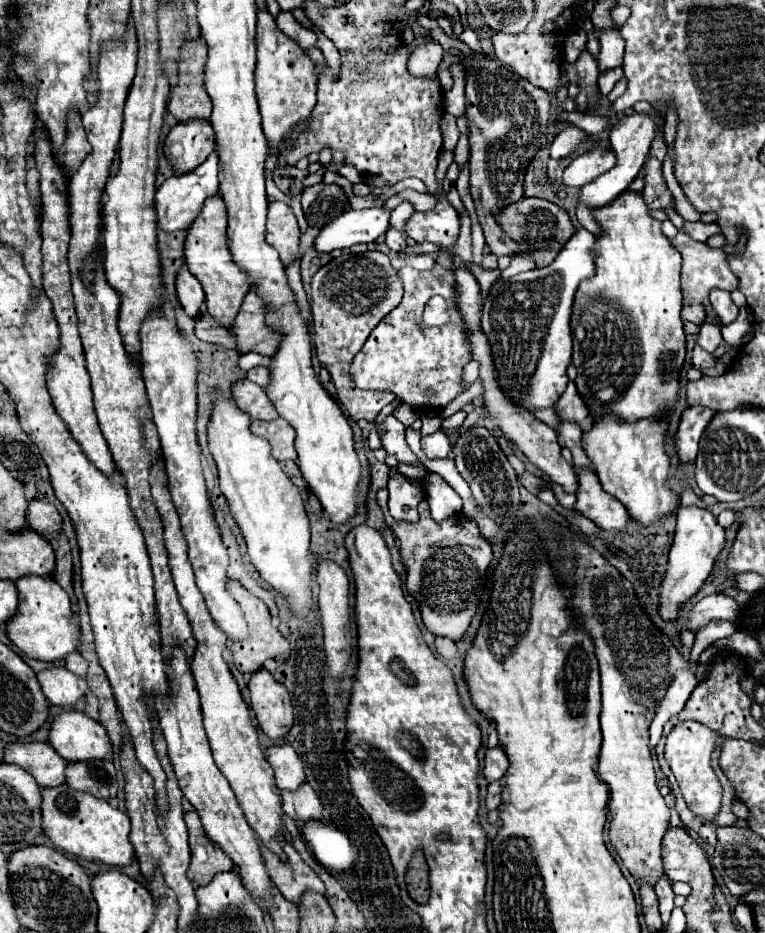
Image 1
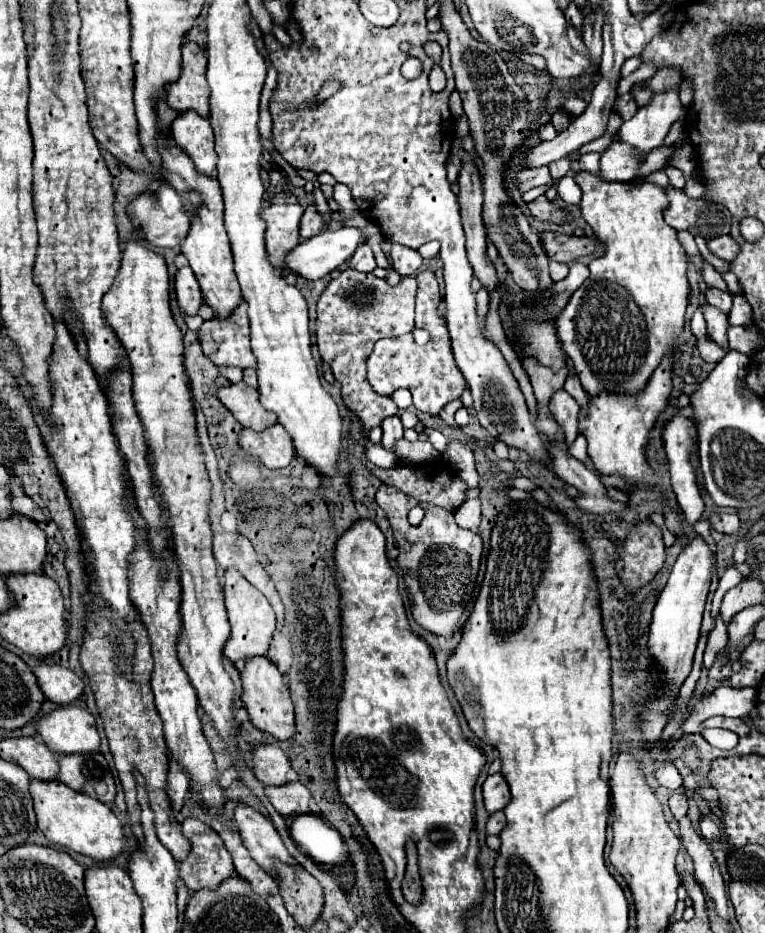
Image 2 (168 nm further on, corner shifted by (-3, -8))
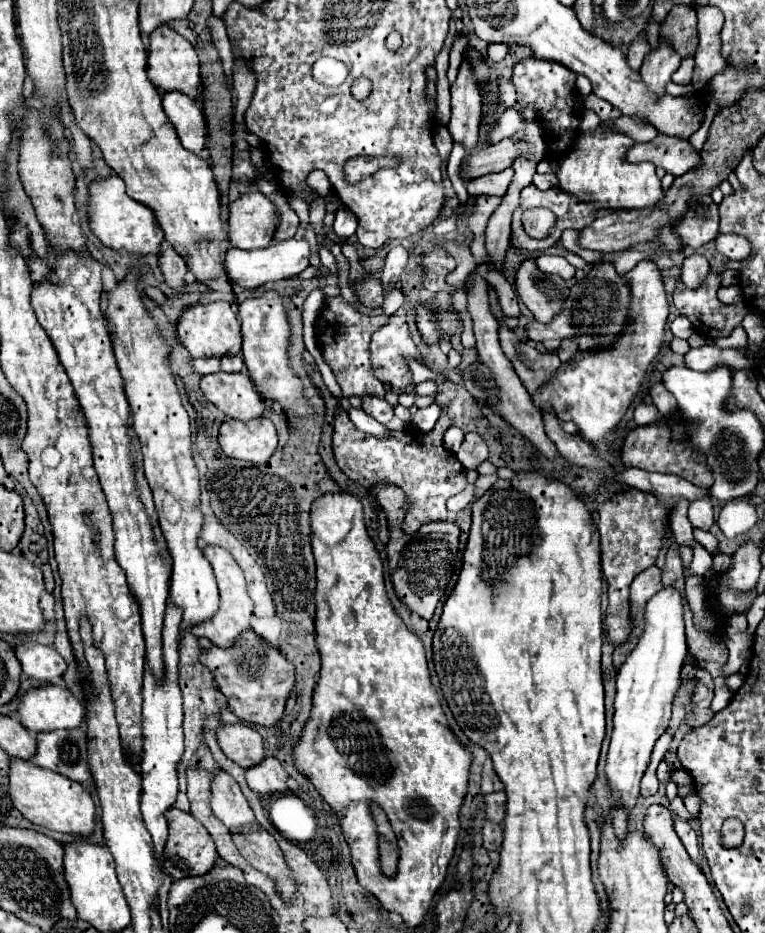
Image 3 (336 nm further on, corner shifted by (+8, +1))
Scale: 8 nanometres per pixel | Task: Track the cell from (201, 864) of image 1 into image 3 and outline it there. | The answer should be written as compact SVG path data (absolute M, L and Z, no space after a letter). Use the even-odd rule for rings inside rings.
M169 808L169 812L165 816L169 822L169 838L167 838L167 844L163 850L163 870L173 880L207 874L215 866L215 860L219 858L219 854L217 854L215 844L213 844L209 832L205 830L205 826L201 826L199 820L193 820L191 814L177 810L177 808Z

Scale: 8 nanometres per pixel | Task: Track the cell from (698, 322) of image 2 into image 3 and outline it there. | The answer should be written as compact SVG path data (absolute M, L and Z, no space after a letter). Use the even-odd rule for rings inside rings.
M677 316L677 320L671 322L671 332L677 338L689 338L693 334L693 324L689 324L689 320L685 316Z

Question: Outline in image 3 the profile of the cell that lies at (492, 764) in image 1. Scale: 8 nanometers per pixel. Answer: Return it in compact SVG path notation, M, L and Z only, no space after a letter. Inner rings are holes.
M489 792L489 794L483 794L485 798L485 806L487 806L487 820L493 820L493 822L503 822L505 818L505 792Z

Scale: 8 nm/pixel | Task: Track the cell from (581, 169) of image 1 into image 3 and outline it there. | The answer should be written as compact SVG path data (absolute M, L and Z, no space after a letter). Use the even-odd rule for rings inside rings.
M657 134L651 142L637 142L633 144L627 154L627 162L639 164L639 162L651 162L655 166L665 168L673 176L681 176L687 170L697 168L699 154L691 148L689 140L677 138L677 136L665 136Z

